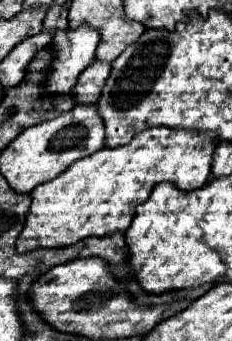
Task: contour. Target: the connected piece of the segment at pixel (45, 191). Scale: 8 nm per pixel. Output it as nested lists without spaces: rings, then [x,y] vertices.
[[[152,127],[152,129],[138,133],[124,147],[102,149],[96,155],[90,155],[72,163],[56,179],[32,189],[30,193],[32,207],[24,223],[24,231],[16,239],[16,253],[28,253],[38,247],[58,249],[58,247],[68,247],[88,237],[104,237],[104,235],[112,235],[118,231],[126,231],[134,219],[134,213],[132,213],[134,207],[138,203],[144,203],[150,197],[154,185],[168,181],[176,185],[180,191],[202,187],[210,177],[210,159],[212,159],[214,149],[216,149],[216,143],[202,133],[178,131],[178,129],[168,129],[168,127]]]

